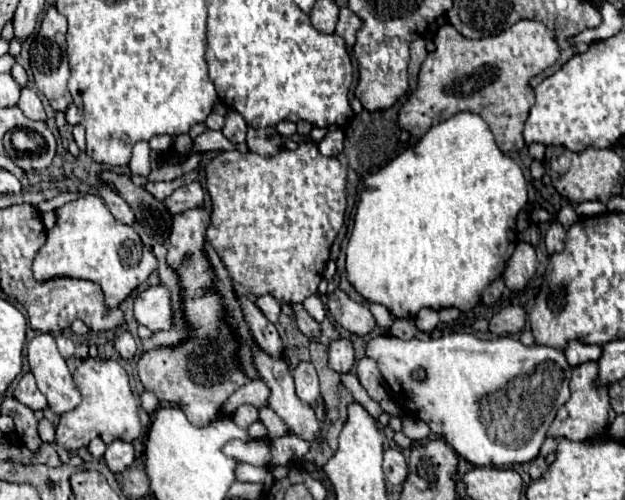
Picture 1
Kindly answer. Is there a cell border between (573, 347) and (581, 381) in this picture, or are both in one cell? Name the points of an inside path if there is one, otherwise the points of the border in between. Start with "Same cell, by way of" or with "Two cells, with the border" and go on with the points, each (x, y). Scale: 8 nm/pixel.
Two cells, with the border (573, 368), (577, 367), (578, 365), (583, 365), (584, 363), (589, 363), (592, 361), (597, 362)

